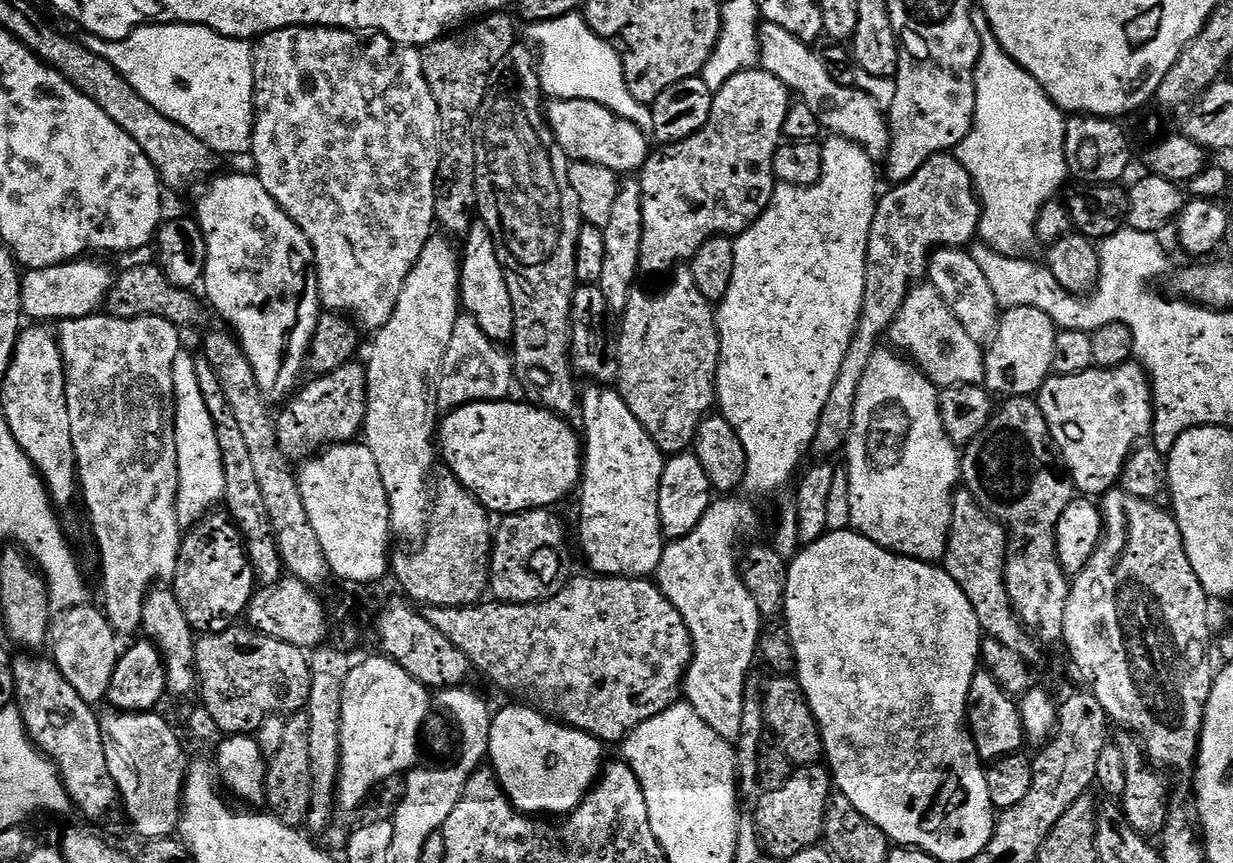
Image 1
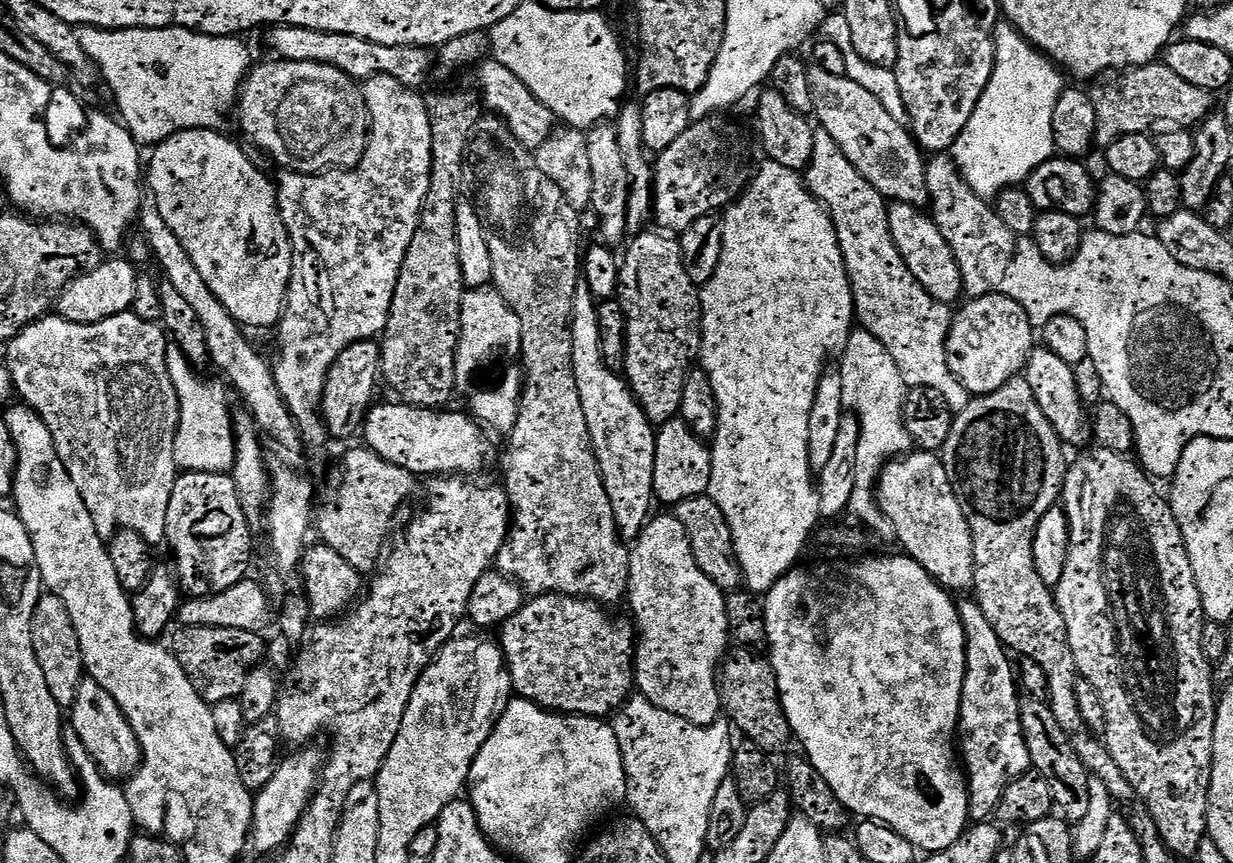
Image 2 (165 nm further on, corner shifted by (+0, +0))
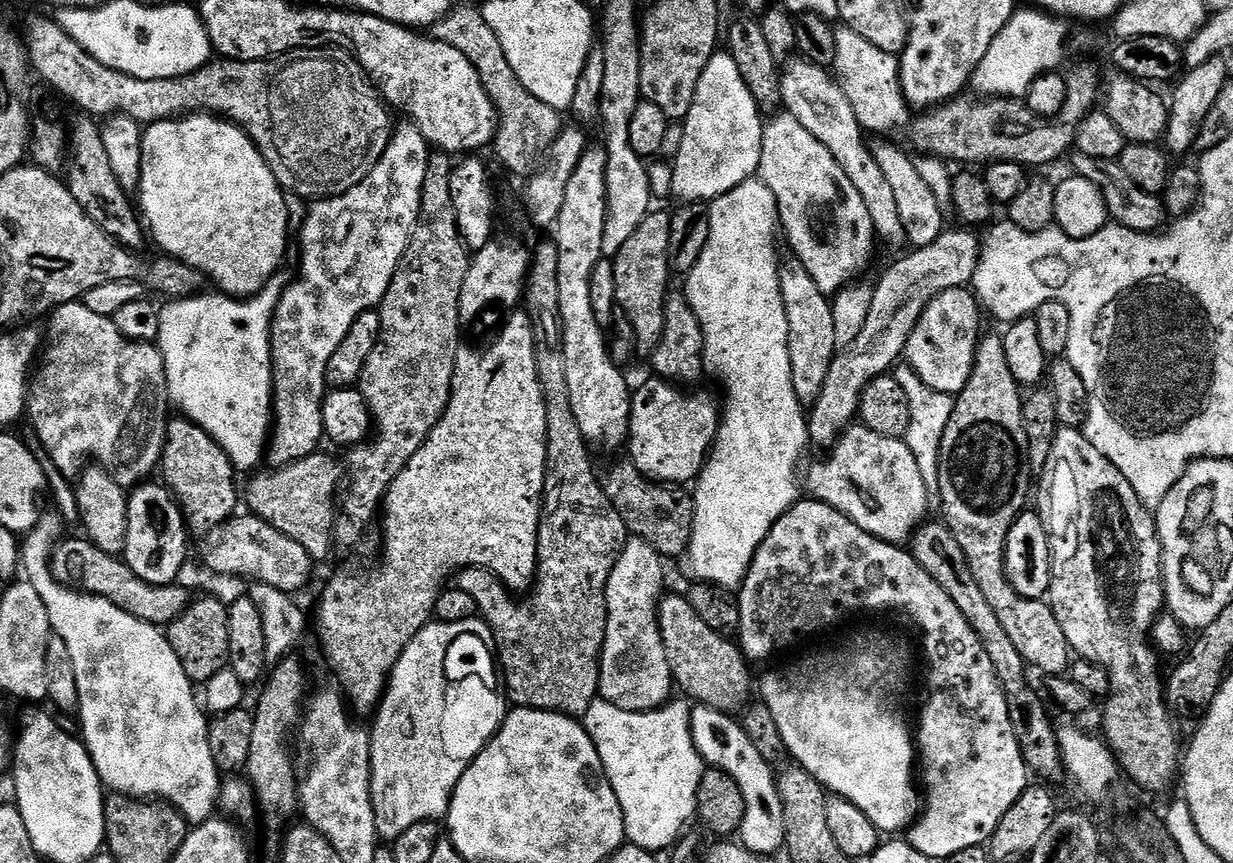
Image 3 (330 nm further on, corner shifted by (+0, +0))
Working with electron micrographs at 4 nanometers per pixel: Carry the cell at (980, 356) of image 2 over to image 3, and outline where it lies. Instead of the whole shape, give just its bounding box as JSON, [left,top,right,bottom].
[906,287,982,394]

